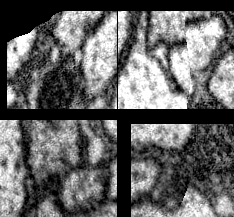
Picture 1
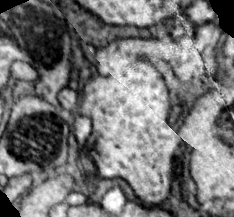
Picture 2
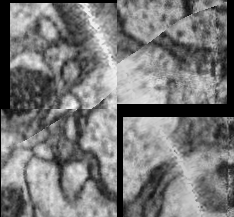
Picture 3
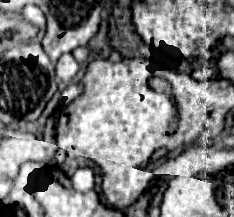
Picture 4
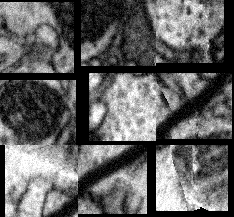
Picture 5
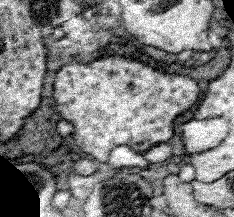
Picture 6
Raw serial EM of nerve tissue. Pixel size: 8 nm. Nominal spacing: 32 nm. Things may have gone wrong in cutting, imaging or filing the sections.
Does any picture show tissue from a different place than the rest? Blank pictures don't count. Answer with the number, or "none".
1

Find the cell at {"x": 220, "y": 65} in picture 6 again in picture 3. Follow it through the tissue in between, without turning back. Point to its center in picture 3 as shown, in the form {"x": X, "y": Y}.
{"x": 134, "y": 213}

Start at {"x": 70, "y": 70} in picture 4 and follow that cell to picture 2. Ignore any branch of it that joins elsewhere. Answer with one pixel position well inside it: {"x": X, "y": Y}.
{"x": 69, "y": 97}

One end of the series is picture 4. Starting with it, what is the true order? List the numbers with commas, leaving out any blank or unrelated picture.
4, 5, 2, 3, 6

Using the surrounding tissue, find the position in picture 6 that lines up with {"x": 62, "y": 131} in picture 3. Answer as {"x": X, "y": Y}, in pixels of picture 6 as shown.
{"x": 162, "y": 160}

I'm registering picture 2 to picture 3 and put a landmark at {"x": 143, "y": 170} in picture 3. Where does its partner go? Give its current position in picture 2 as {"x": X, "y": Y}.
{"x": 160, "y": 161}

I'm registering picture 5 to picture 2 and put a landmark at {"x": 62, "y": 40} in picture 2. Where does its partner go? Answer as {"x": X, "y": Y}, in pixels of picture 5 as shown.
{"x": 105, "y": 21}

